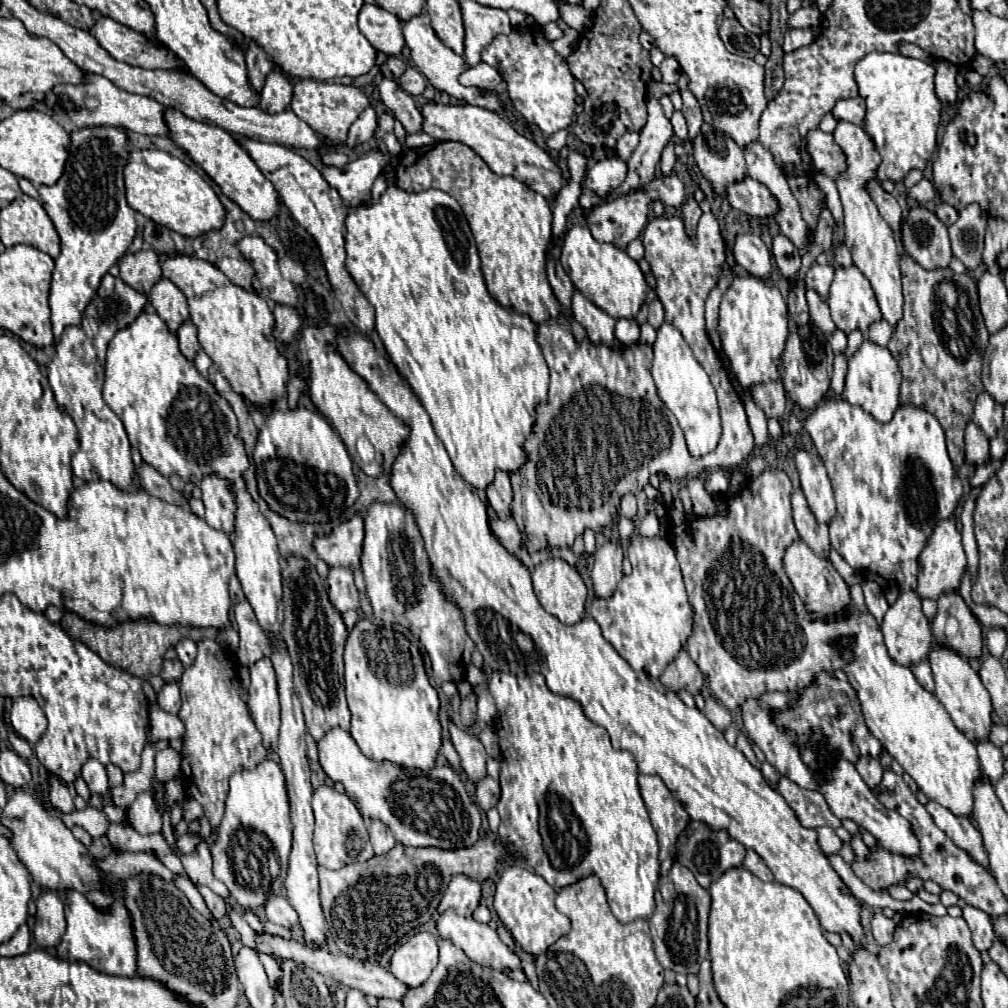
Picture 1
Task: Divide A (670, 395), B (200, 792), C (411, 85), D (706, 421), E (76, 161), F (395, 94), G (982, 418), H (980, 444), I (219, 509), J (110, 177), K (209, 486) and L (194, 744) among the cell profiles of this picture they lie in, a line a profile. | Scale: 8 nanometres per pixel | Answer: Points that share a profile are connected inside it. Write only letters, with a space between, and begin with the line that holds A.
A D
B L
C
E J
F
G
H
I K

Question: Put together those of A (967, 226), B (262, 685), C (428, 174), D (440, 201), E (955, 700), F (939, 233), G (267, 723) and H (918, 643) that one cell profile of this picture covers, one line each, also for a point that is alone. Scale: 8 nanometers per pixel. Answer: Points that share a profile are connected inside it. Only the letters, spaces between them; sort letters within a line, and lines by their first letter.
A
B G
C
D
E
F
H

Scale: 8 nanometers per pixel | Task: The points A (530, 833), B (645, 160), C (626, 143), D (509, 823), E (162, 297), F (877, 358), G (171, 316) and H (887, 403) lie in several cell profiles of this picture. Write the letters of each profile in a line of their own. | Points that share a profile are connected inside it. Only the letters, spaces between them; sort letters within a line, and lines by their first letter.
A D
B
C
E G
F H

